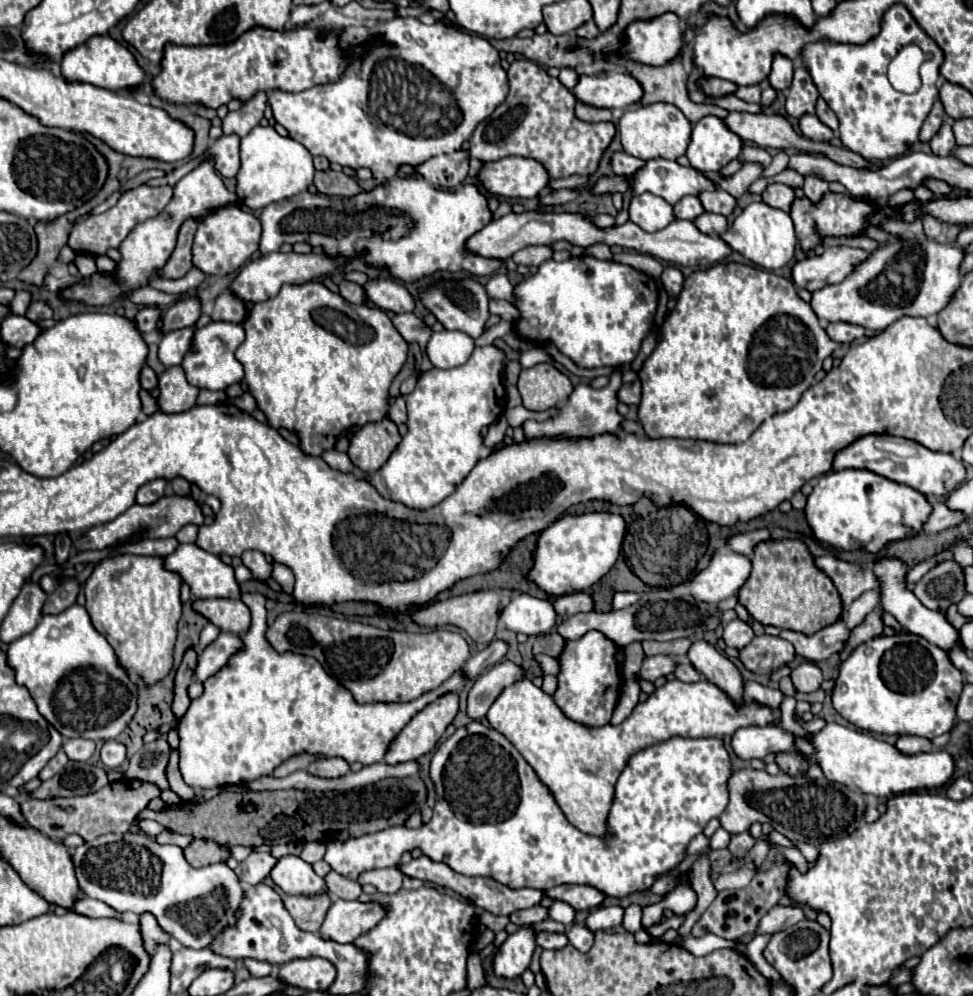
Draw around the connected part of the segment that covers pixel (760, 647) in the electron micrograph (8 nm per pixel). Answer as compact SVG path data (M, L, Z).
M767 634L753 638L743 650L739 650L739 660L753 674L771 674L793 658L793 646L787 640Z

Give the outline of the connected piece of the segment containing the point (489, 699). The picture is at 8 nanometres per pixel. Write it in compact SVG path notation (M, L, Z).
M503 660L501 664L495 664L493 668L485 670L473 684L469 698L467 698L467 714L473 720L479 720L487 714L489 706L497 700L501 690L505 686L511 686L513 682L519 682L525 678L525 670L509 660Z

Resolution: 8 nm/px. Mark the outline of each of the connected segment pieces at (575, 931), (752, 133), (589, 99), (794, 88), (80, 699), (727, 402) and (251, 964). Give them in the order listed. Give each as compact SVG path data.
M573 924L567 930L567 938L569 938L569 944L579 952L587 952L593 946L593 932L581 924Z
M729 112L723 118L725 126L729 126L729 130L733 130L741 140L751 140L761 148L777 148L777 150L787 150L787 148L797 148L801 152L809 152L809 154L823 154L835 162L841 162L845 166L873 166L871 162L863 160L859 154L847 150L847 148L837 148L831 146L827 142L813 142L805 136L797 136L791 128L791 124L787 124L787 120L783 116L777 114L749 114L749 112Z
M621 72L581 74L571 92L579 102L585 102L587 106L609 110L627 110L629 106L635 106L643 96L641 84L629 74Z
M795 68L793 84L787 94L787 114L793 118L801 118L803 114L813 114L817 98L819 92L811 82L809 72L805 68Z
M73 604L59 614L45 614L33 632L17 638L7 648L7 662L15 670L15 682L29 688L43 718L47 718L65 738L115 738L137 710L139 688L117 664L117 656L109 642L93 628L83 606Z
M735 262L693 272L663 324L661 342L639 372L643 384L639 420L649 438L745 442L765 418L785 412L799 402L801 394L813 384L817 370L821 370L821 362L837 346L787 278Z
M247 958L247 960L243 960L243 964L247 966L247 970L249 970L249 974L251 974L253 978L271 976L271 972L273 972L273 966L271 966L269 962L259 962L259 960L251 960L251 958Z

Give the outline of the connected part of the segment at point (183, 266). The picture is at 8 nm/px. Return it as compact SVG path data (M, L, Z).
M187 220L181 226L177 246L175 246L171 258L167 260L165 268L161 270L161 278L181 278L193 268L193 264L191 264L191 244L193 244L197 224L199 224L197 220Z

